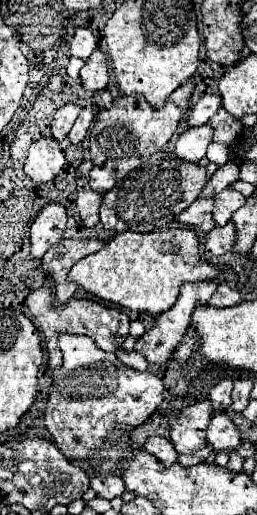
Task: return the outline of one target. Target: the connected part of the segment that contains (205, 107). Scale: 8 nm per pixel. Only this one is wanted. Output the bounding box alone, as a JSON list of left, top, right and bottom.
[186,94,222,128]

